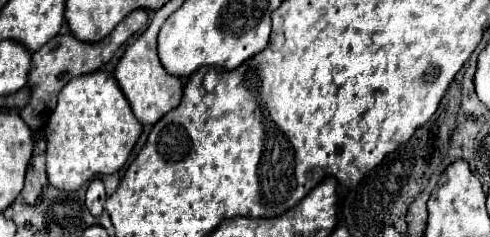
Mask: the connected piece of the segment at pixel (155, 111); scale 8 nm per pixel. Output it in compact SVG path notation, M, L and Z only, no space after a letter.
M160 17L162 21L150 21L148 29L124 51L122 59L118 61L116 69L114 69L114 77L122 89L122 93L126 95L136 119L142 123L142 125L154 125L164 113L168 113L170 109L176 109L180 105L180 99L182 99L182 89L184 89L184 83L180 77L174 77L170 75L160 59L158 59L158 51L156 51L156 37L158 37L158 31L164 23L166 17Z

